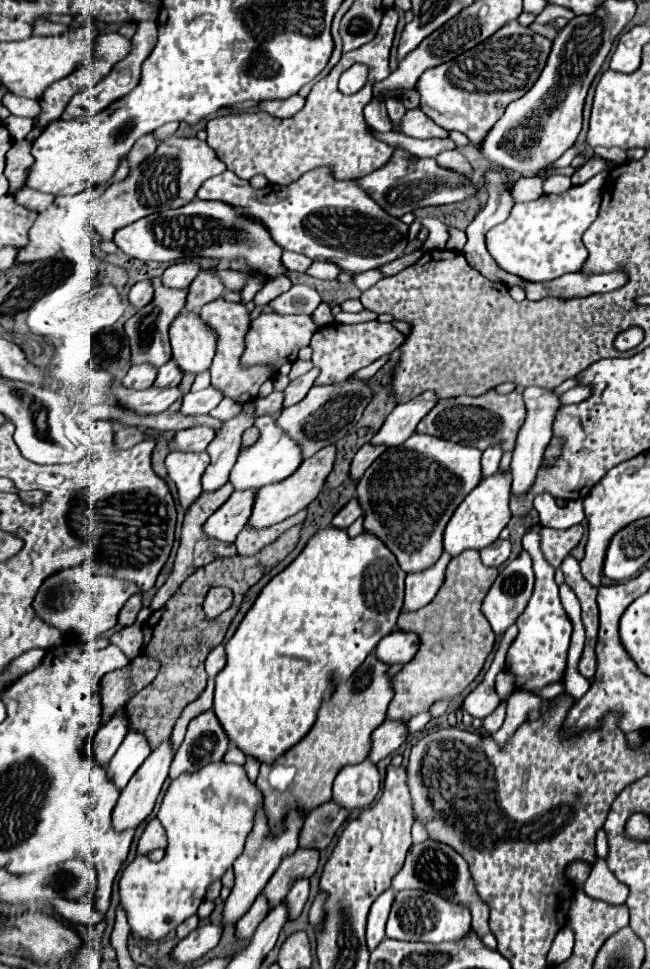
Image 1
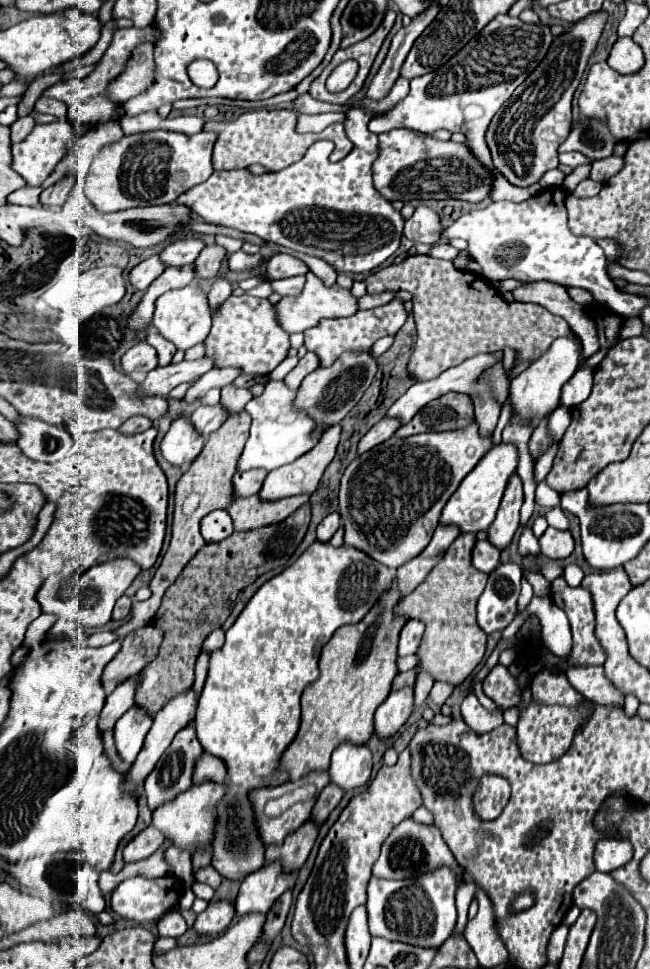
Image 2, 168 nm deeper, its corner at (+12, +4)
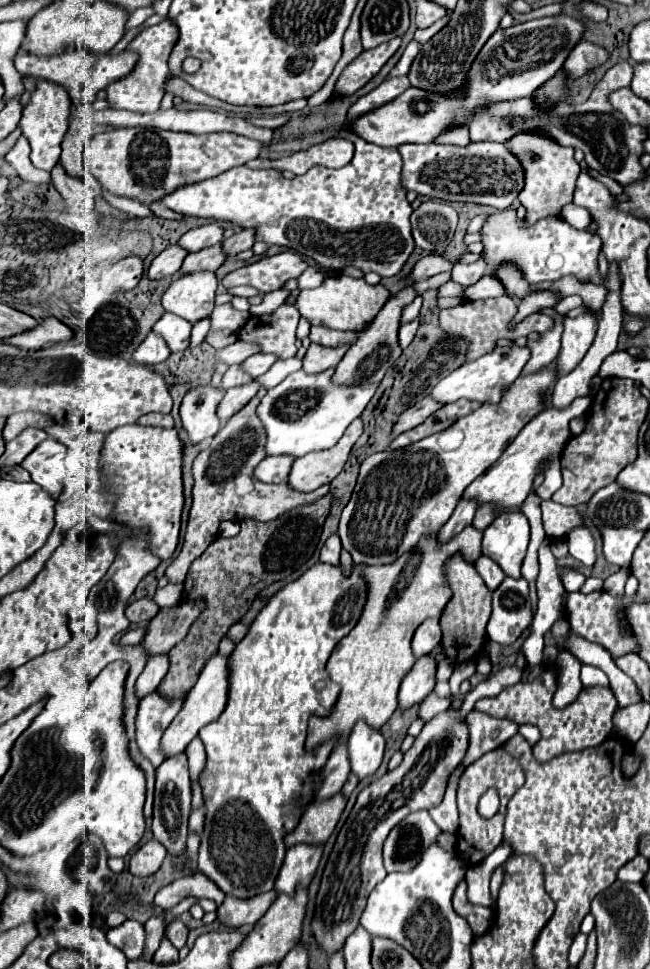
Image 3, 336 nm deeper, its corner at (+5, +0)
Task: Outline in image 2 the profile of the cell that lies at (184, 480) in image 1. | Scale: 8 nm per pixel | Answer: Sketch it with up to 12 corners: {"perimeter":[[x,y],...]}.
{"perimeter":[[172,422],[160,448],[170,464],[188,468],[206,438],[188,422]]}

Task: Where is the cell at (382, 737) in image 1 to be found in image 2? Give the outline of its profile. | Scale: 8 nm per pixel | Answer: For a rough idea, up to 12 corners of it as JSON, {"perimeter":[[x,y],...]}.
{"perimeter":[[392,690],[374,716],[374,732],[390,738],[408,720],[414,690]]}

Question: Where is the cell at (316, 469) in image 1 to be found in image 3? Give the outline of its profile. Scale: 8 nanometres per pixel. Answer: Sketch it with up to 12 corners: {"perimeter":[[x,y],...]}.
{"perimeter":[[353,420],[341,440],[323,452],[297,458],[287,484],[313,492],[345,466],[361,436]]}

